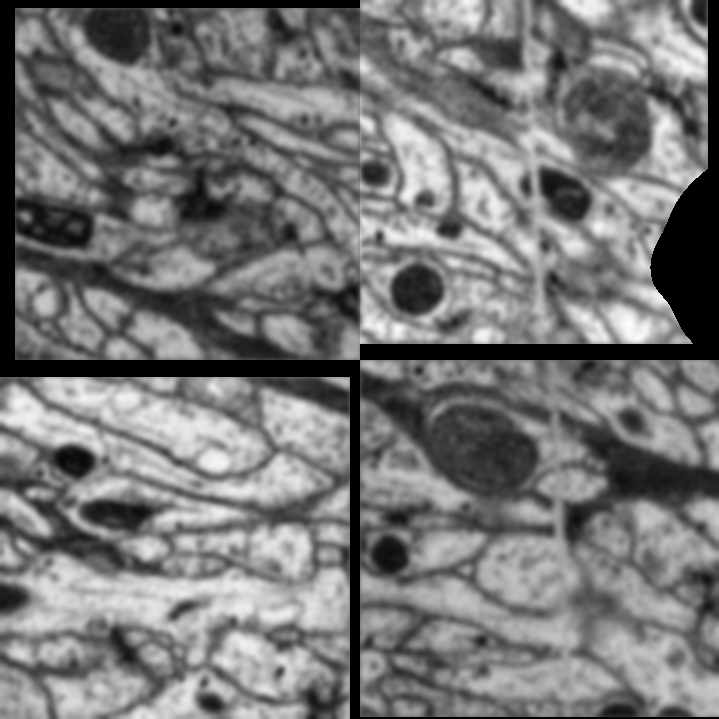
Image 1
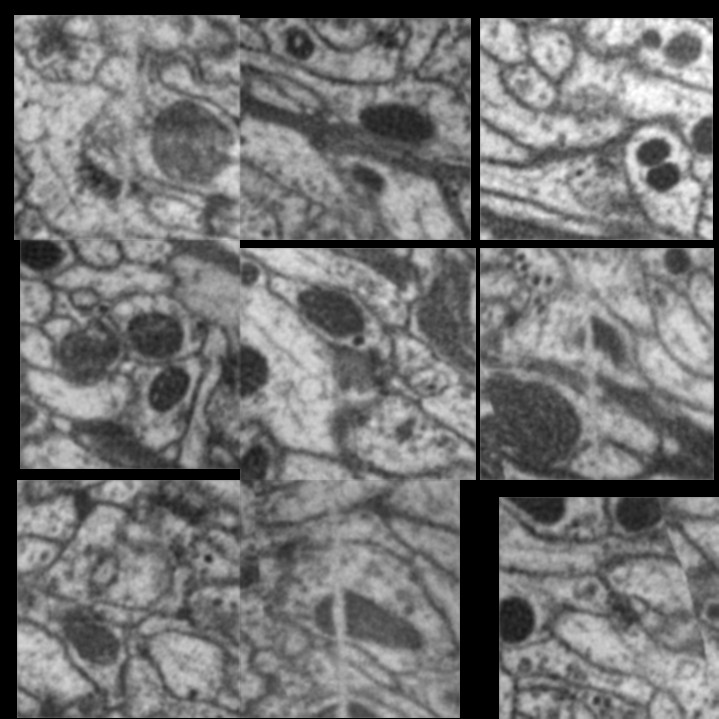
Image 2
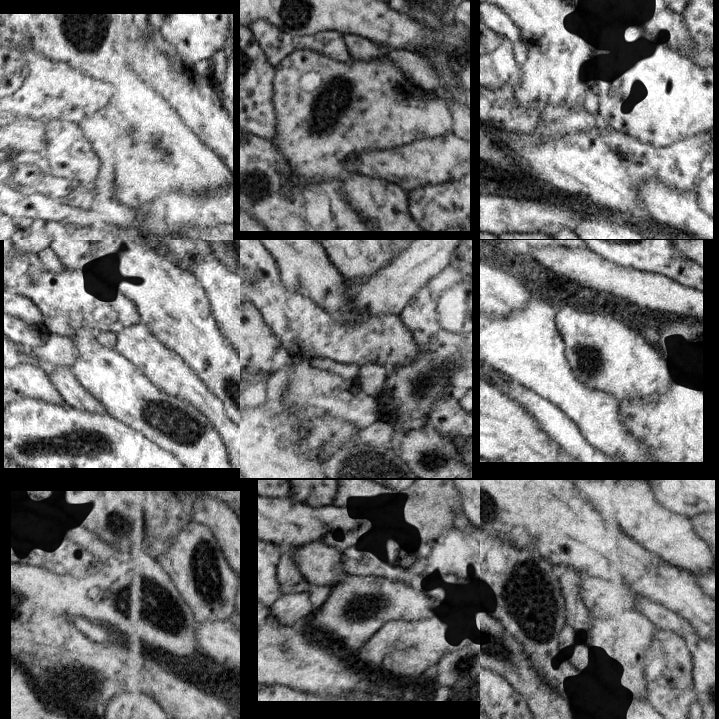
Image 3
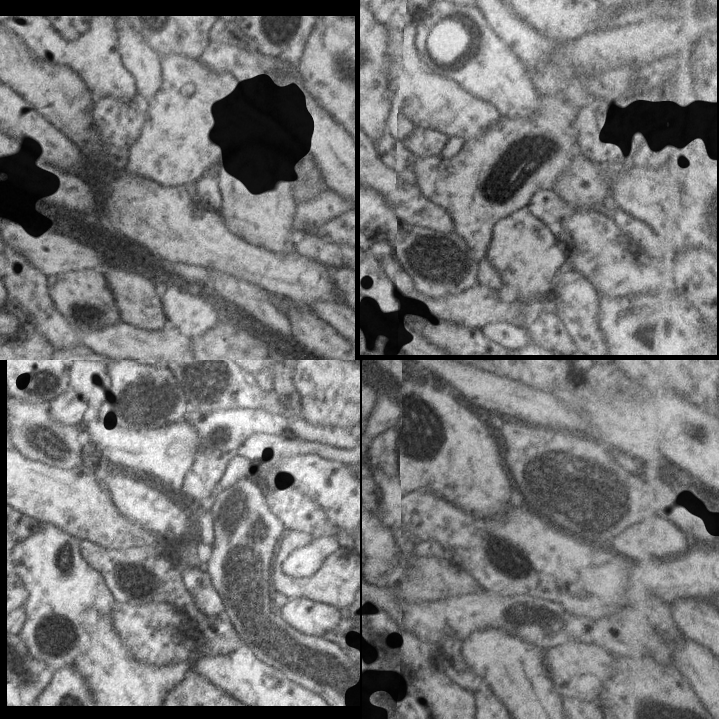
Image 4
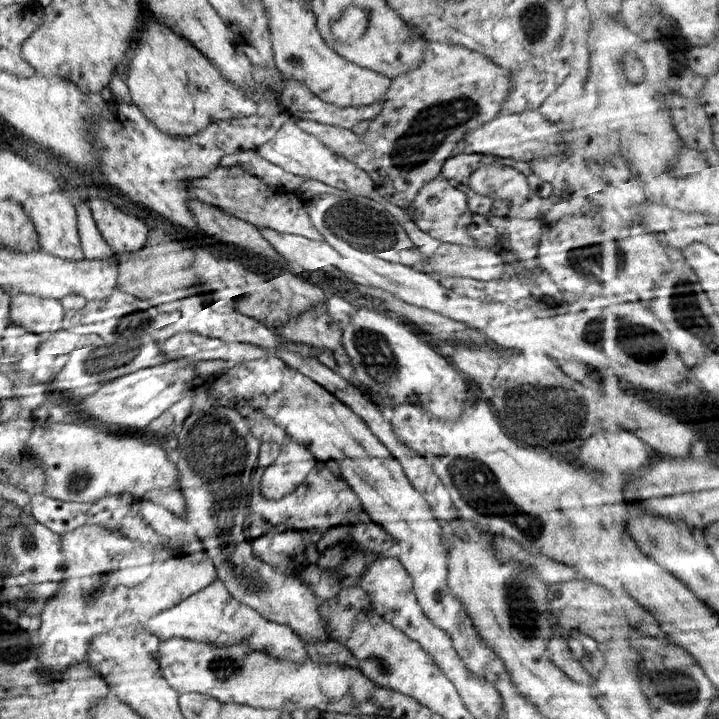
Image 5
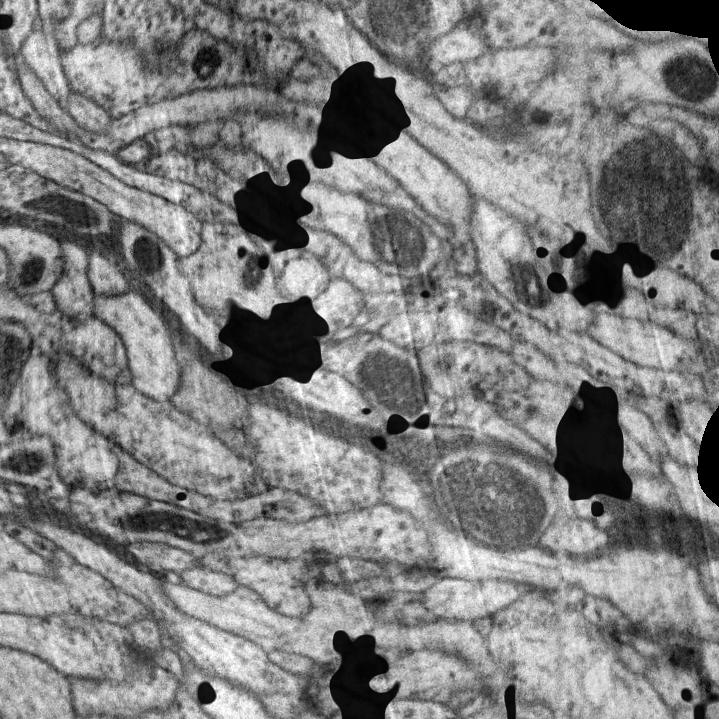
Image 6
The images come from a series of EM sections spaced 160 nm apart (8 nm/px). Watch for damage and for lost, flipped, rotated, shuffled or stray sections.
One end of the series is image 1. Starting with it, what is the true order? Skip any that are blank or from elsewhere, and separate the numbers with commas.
1, 6, 2, 4, 5, 3

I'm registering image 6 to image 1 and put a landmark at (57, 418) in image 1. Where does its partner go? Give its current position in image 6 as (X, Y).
(56, 414)

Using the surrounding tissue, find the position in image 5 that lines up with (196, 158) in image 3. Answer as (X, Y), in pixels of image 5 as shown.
(667, 152)

